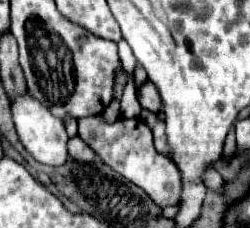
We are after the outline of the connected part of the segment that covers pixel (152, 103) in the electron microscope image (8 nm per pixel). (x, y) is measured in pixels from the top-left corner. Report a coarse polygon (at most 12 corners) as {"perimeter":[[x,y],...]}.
{"perimeter":[[150,80],[138,88],[138,102],[150,112],[160,112],[162,98]]}

